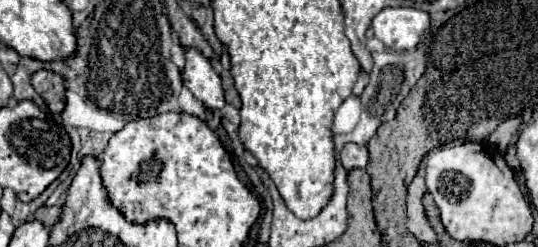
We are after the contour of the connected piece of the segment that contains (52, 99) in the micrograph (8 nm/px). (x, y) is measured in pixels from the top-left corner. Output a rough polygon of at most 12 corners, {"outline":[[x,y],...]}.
{"outline":[[38,70],[32,86],[42,94],[52,114],[66,104],[64,78]]}

